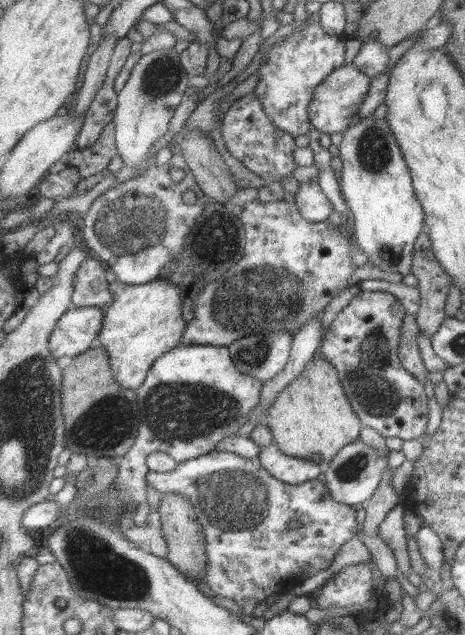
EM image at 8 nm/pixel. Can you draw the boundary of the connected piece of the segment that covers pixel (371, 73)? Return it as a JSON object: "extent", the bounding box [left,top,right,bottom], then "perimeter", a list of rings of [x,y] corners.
{"extent":[353,40,390,80],"perimeter":[[[379,40],[363,41],[353,60],[354,66],[373,80],[378,75],[390,70],[388,52],[389,47]]]}

